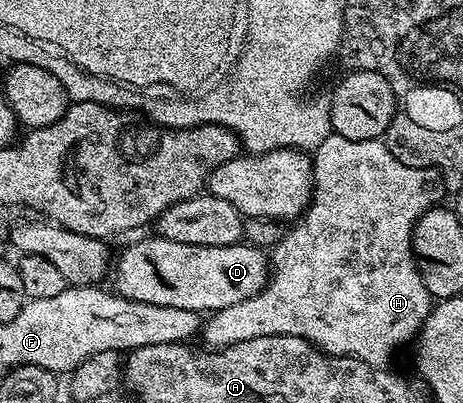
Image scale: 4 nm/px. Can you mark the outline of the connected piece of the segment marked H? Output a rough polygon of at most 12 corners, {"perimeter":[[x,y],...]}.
{"perimeter":[[332,133],[262,291],[211,349],[292,335],[384,369],[433,296],[434,167]]}

